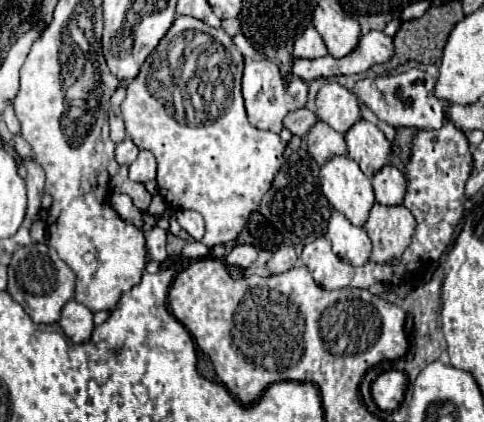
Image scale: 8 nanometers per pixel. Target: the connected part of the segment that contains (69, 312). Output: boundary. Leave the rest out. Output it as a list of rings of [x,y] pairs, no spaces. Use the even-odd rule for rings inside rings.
[[[69,300],[65,306],[63,306],[63,312],[61,312],[61,318],[59,318],[59,326],[63,328],[63,332],[71,338],[71,342],[75,344],[83,344],[91,338],[91,332],[93,332],[93,314],[91,310],[87,310],[87,306],[75,302],[75,300]]]

